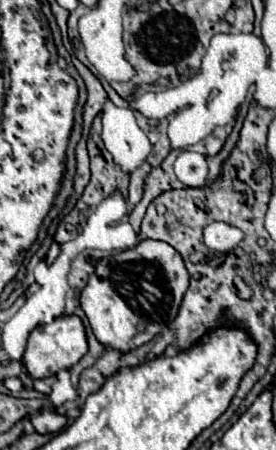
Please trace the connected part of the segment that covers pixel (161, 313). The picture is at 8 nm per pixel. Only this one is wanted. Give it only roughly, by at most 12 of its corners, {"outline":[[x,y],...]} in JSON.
{"outline":[[164,241],[100,259],[92,333],[130,353],[178,315],[190,275]]}

